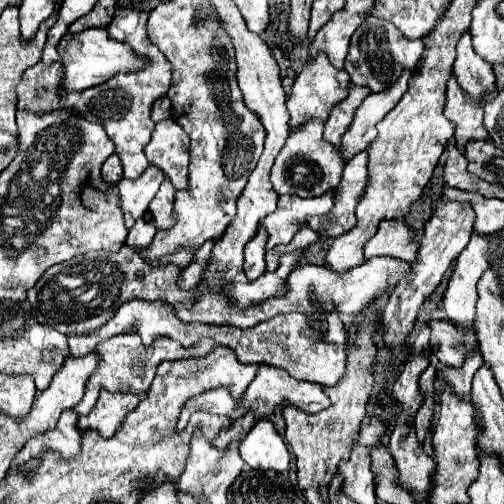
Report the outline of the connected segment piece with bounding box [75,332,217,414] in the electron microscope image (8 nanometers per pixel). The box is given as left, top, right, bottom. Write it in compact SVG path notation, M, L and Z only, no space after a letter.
M129 332L129 334L121 334L121 336L113 336L107 342L99 344L95 348L95 352L99 354L99 366L97 372L93 372L93 376L89 378L89 384L85 386L85 396L81 400L81 404L75 408L77 414L85 414L93 410L93 404L99 398L99 390L107 388L109 392L129 392L129 394L145 394L149 390L149 384L155 376L155 368L157 364L165 362L165 360L181 360L181 358L205 358L207 354L211 354L217 348L215 340L205 338L199 340L195 346L191 348L183 348L177 340L171 338L155 338L155 342L151 346L143 346L141 338L137 332Z

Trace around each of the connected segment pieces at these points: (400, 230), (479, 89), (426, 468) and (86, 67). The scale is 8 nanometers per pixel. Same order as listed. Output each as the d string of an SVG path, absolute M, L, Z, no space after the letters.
M385 220L379 224L377 234L363 248L365 260L373 256L397 256L401 260L415 262L417 248L411 242L411 230L403 220Z
M465 32L457 44L457 60L453 64L453 70L457 72L457 80L461 80L461 86L467 88L471 96L477 96L479 102L483 92L495 88L491 64L473 50L471 32Z
M397 424L389 438L389 452L397 466L397 482L403 490L429 490L433 456L427 456L407 424Z
M89 28L79 34L63 36L59 42L59 54L63 60L65 92L83 92L87 88L103 84L105 80L109 80L109 76L115 76L117 72L131 72L133 68L141 68L141 64L145 64L145 60L137 60L137 56L133 56L129 46L111 40L107 30L103 28Z

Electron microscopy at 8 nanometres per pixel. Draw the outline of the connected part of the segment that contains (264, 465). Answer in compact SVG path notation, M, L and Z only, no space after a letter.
M257 420L257 424L241 440L239 454L249 468L259 472L289 470L291 454L269 420Z

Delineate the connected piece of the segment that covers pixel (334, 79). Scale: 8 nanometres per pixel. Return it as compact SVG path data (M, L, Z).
M319 52L313 60L309 60L303 66L303 72L297 76L297 80L293 84L291 96L287 100L287 108L289 108L289 114L291 114L289 124L297 126L297 124L303 124L309 118L321 118L325 122L327 114L329 114L329 108L339 104L341 100L345 100L347 94L349 94L349 74L345 70L335 68L329 62L325 52L323 54Z

